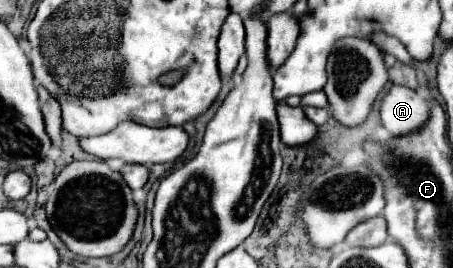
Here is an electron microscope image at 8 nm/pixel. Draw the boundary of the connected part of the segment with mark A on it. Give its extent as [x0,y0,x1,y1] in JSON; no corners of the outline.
[380,85,430,137]

